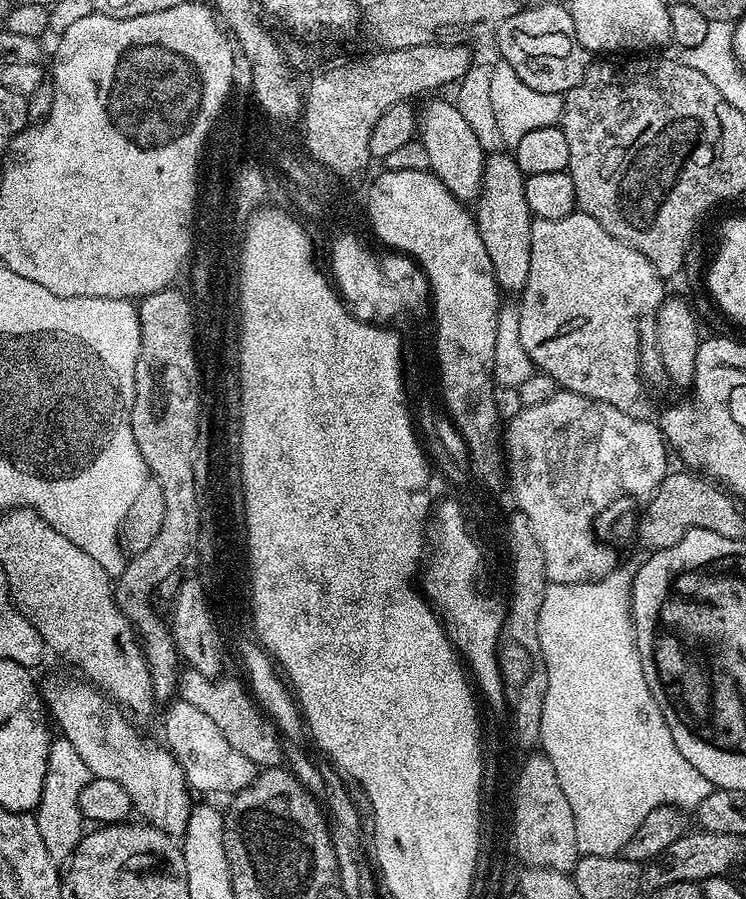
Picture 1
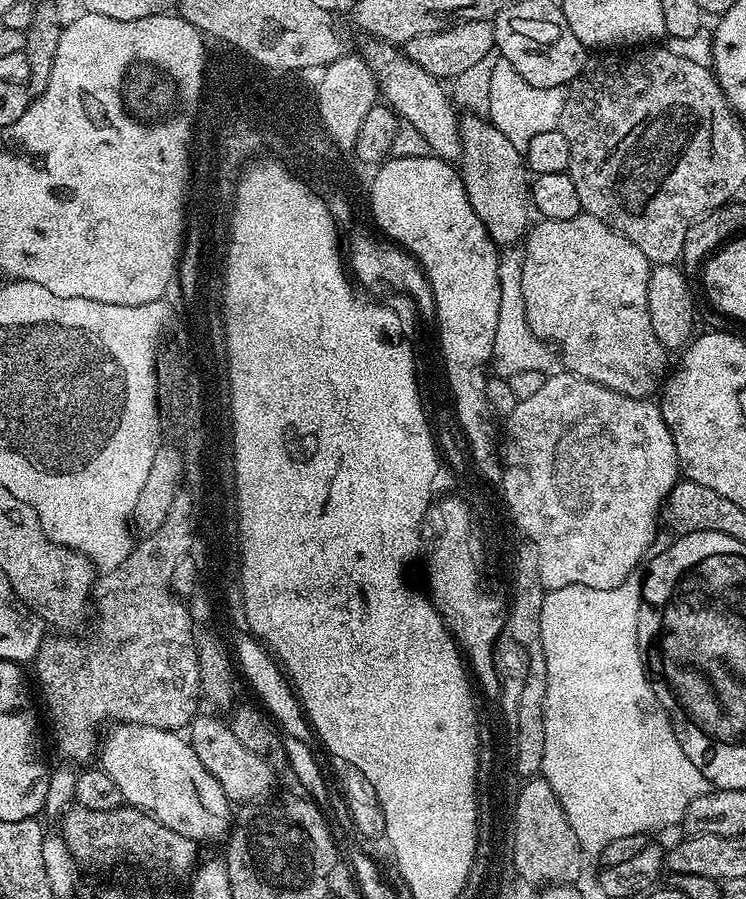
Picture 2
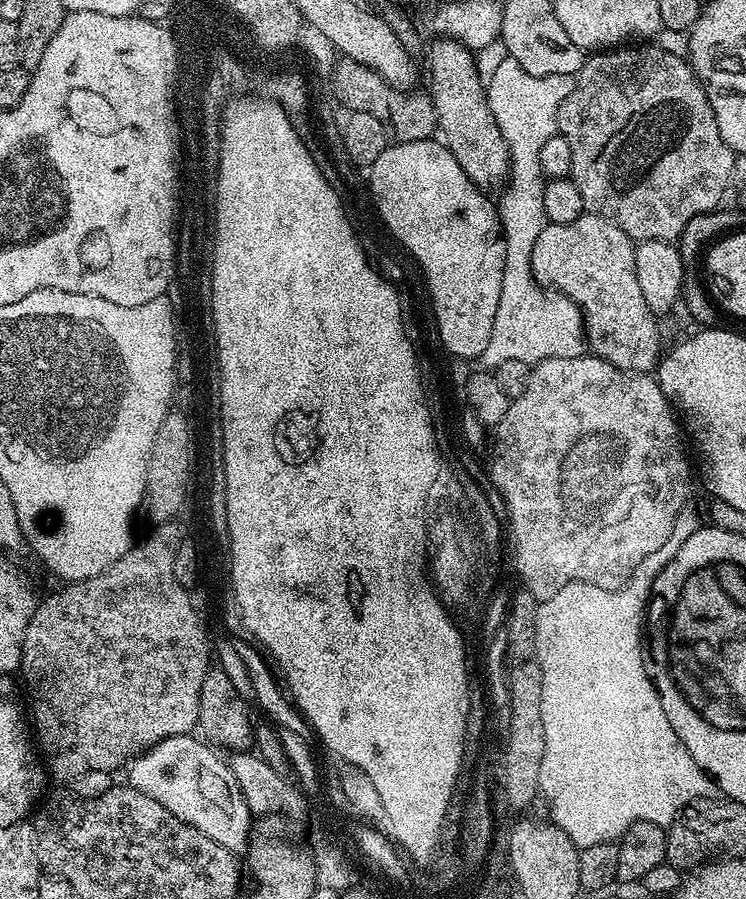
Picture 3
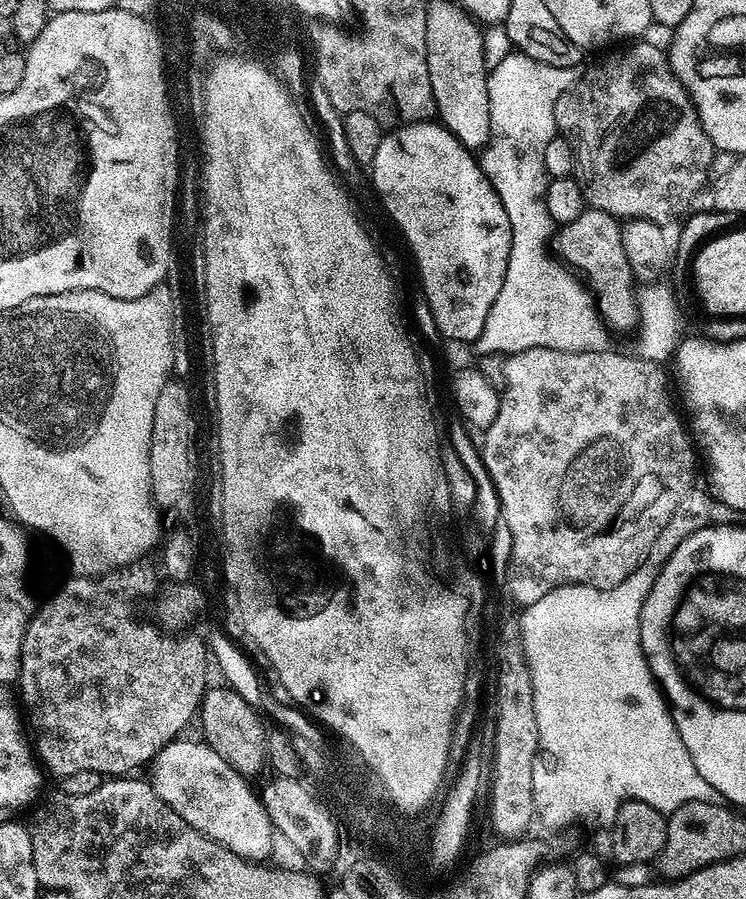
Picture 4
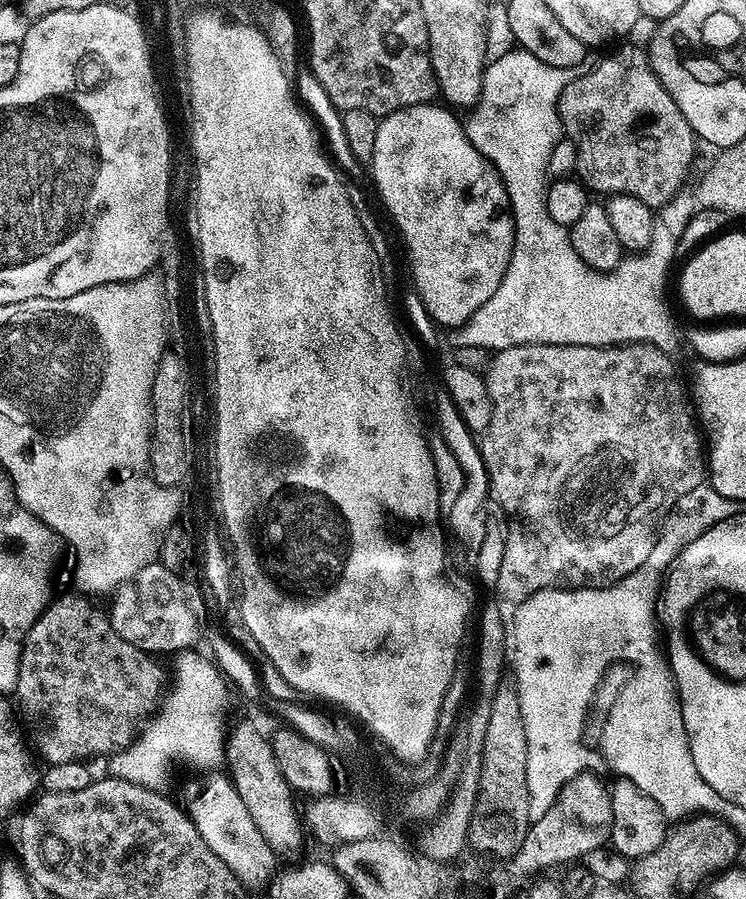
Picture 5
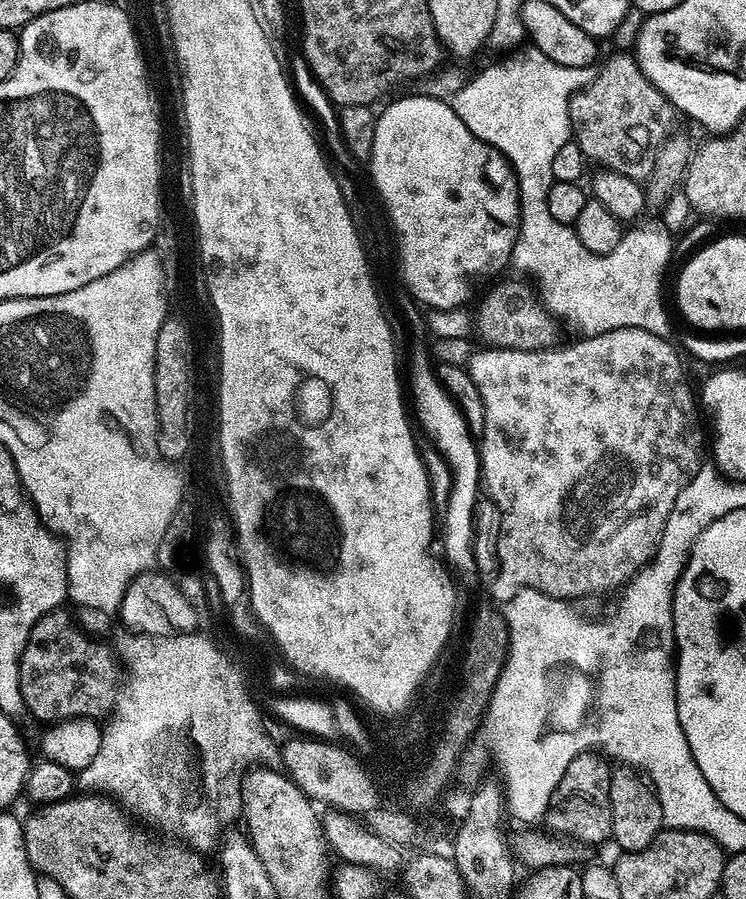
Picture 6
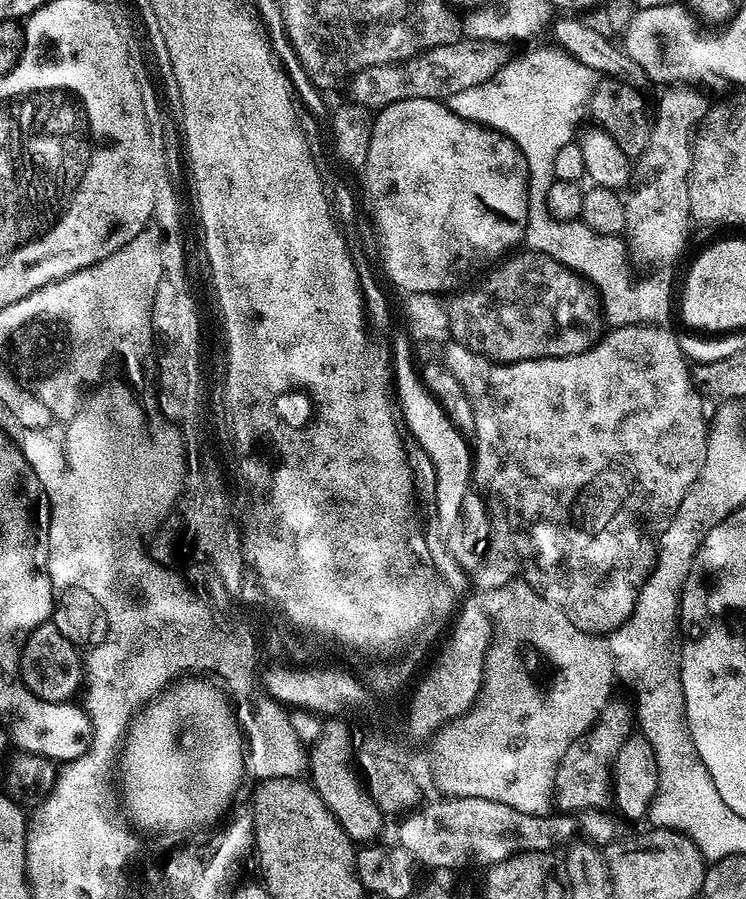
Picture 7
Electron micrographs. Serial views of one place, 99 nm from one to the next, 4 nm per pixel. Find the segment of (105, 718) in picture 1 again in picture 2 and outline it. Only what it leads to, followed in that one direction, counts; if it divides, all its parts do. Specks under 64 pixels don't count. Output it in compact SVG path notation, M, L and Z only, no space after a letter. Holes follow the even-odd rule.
M117 724L112 733L98 748L98 764L118 785L118 790L131 807L140 808L153 816L162 826L182 834L186 838L203 842L204 839L216 840L227 837L234 824L234 808L228 796L218 786L215 778L198 762L192 745L179 731L168 732L164 728L147 728L141 724Z

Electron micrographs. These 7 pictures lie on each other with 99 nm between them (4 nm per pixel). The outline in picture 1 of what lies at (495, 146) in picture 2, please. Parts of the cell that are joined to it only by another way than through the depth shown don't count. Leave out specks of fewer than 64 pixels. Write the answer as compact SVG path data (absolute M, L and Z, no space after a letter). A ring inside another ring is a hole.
M499 150L485 155L480 195L474 201L474 219L478 234L482 234L482 243L486 245L486 254L490 254L490 266L494 266L494 278L501 293L519 294L523 292L526 278L530 274L530 234L534 217L530 206L526 206L525 174L518 166L515 155L508 153L507 156L505 152Z

